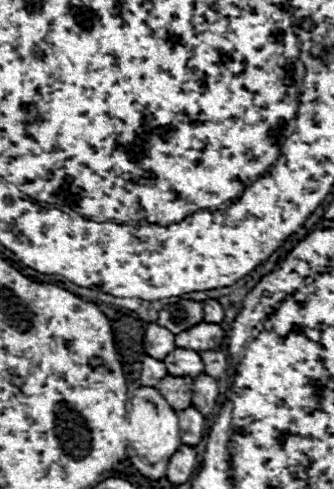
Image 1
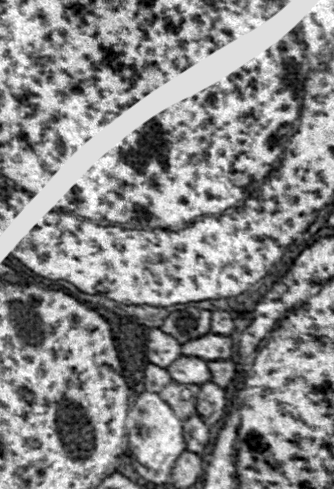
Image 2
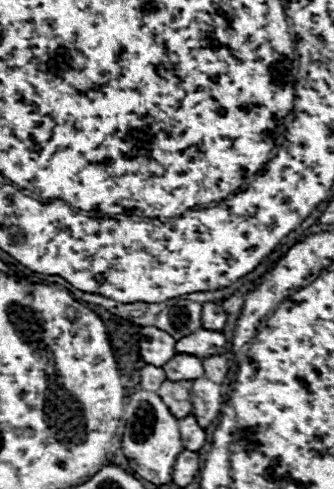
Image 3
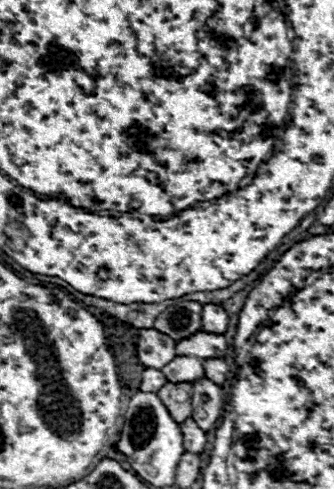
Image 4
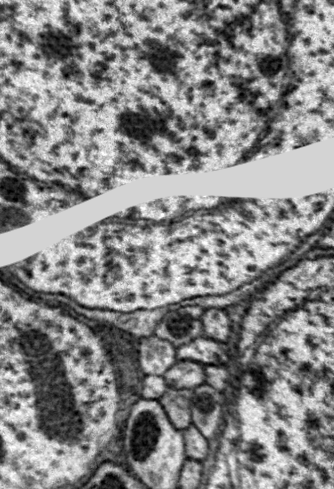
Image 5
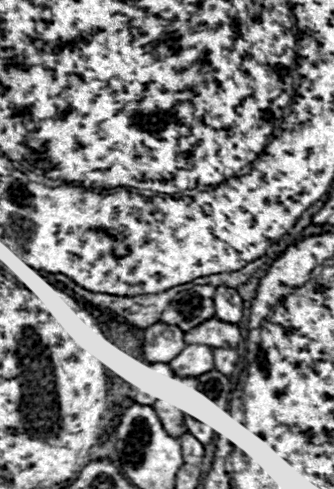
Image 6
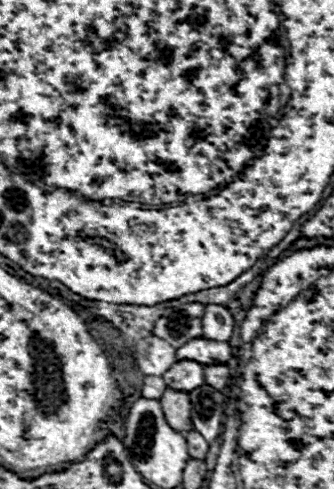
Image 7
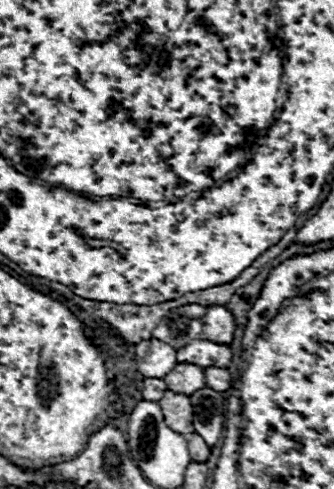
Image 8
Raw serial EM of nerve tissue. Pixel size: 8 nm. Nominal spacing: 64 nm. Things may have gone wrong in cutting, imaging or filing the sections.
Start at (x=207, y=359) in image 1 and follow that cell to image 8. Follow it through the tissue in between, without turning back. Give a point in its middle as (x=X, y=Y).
(x=218, y=378)

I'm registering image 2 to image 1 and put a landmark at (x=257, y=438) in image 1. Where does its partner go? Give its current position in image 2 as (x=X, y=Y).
(x=263, y=444)

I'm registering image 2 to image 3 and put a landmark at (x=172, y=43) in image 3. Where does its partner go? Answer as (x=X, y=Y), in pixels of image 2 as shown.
(x=164, y=35)

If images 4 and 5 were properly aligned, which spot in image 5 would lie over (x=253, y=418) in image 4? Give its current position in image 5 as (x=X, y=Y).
(x=255, y=427)

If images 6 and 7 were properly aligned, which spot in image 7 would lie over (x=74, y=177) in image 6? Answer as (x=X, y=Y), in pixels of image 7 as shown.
(x=67, y=187)

